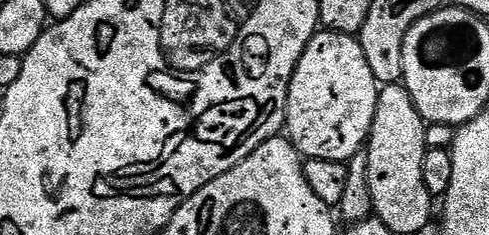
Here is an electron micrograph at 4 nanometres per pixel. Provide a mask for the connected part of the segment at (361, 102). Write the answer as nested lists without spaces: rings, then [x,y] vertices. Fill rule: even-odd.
[[[323,28],[311,37],[297,68],[291,77],[287,93],[286,137],[304,159],[337,160],[350,162],[359,150],[367,145],[371,134],[373,116],[377,112],[377,100],[381,87],[365,61],[365,52],[361,52],[358,37],[349,34],[338,34]]]

